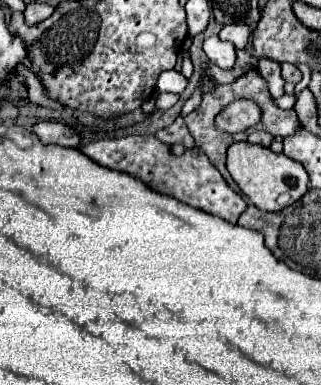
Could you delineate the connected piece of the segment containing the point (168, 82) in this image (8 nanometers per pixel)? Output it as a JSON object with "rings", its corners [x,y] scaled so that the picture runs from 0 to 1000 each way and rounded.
{"rings":[[[526,179],[526,184],[508,184],[508,190],[495,195],[489,231],[495,231],[495,236],[526,236],[526,242],[564,242],[564,236],[583,226],[583,218],[586,205],[564,184]]]}

